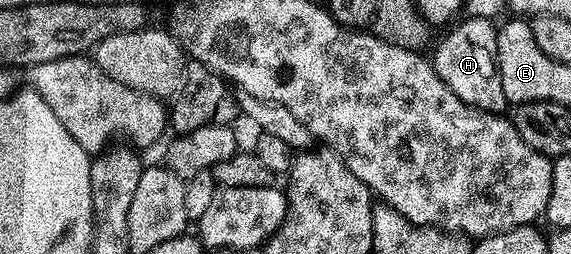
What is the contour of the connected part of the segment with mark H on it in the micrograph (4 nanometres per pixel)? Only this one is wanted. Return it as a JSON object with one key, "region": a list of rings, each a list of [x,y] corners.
{"region":[[[484,16],[465,18],[462,24],[454,23],[454,28],[438,42],[431,63],[439,78],[463,102],[484,112],[501,114],[506,111],[507,101],[497,76],[497,28],[493,23]]]}

